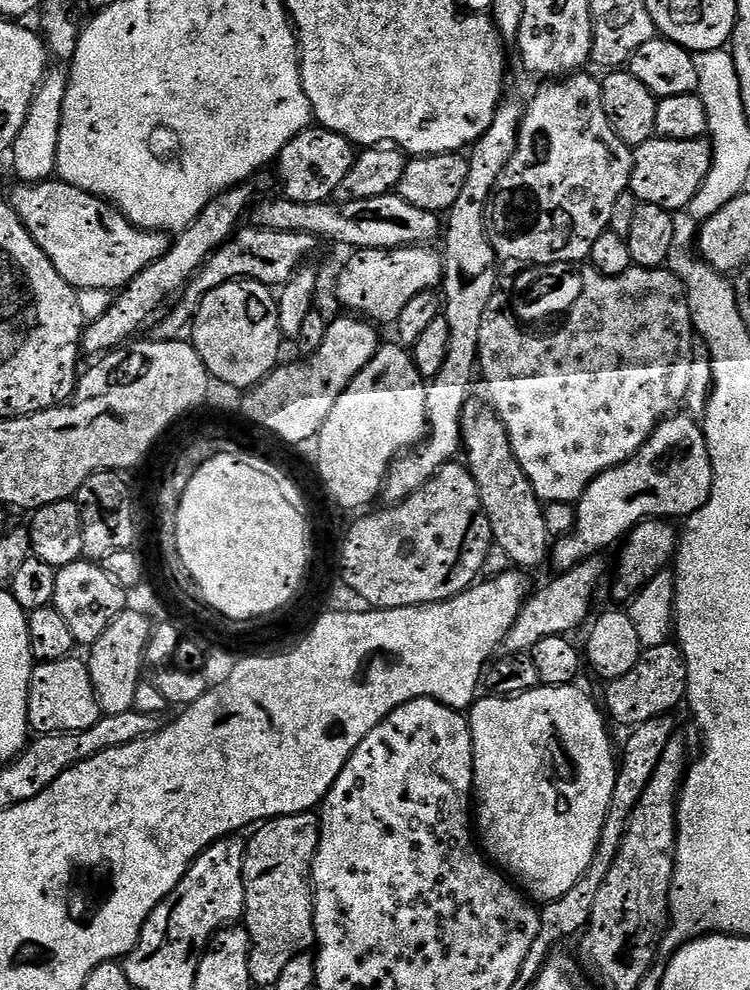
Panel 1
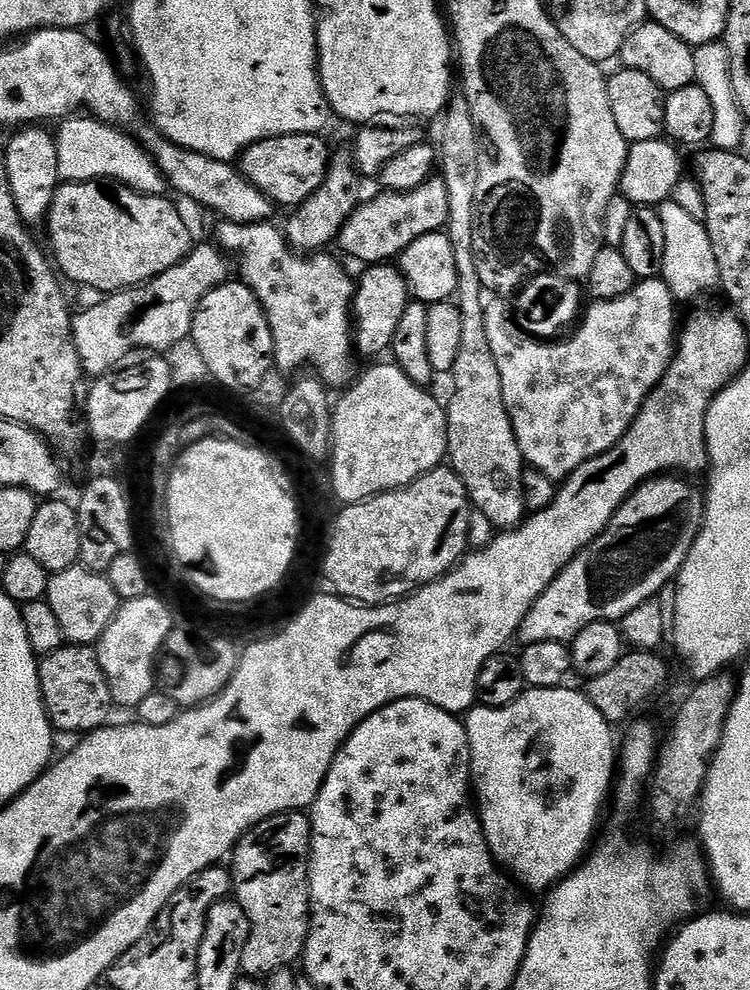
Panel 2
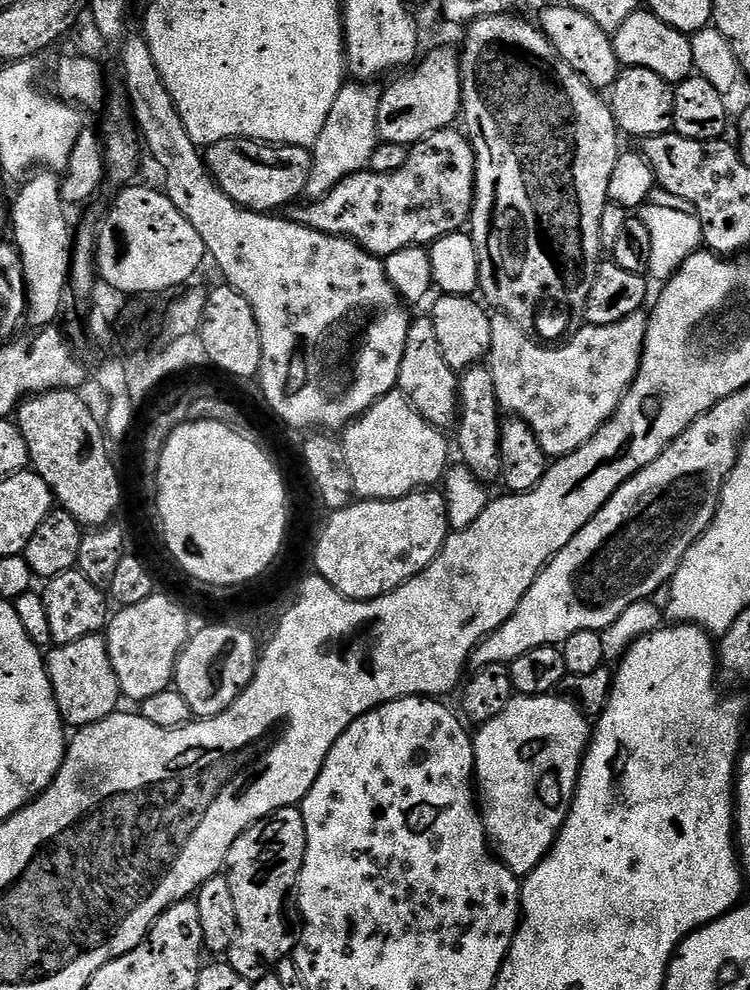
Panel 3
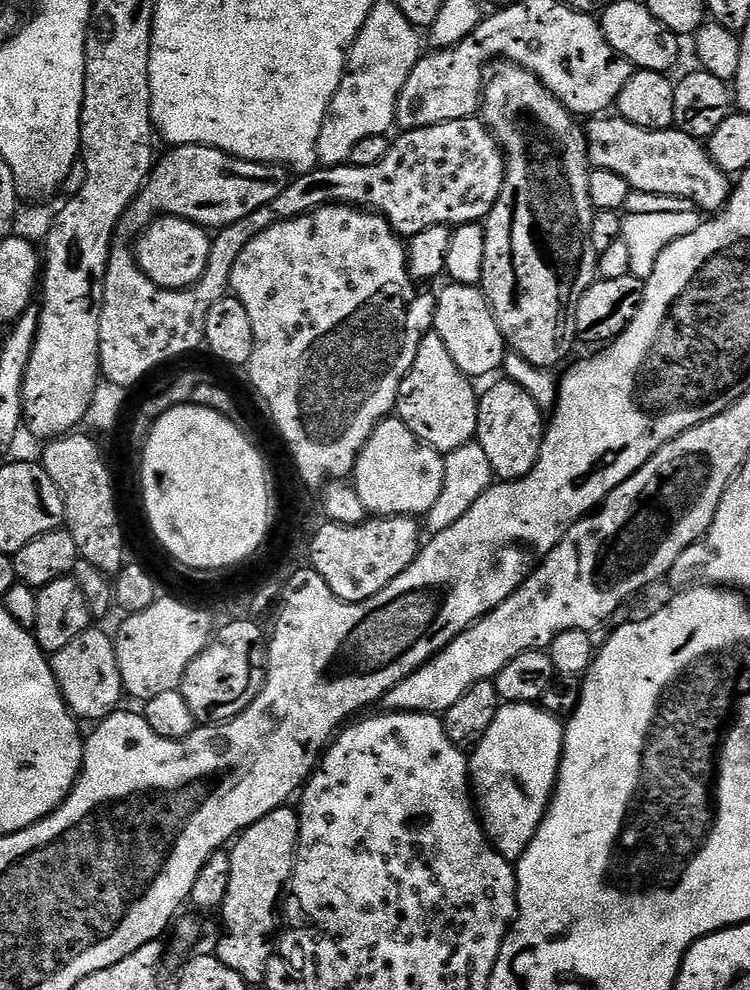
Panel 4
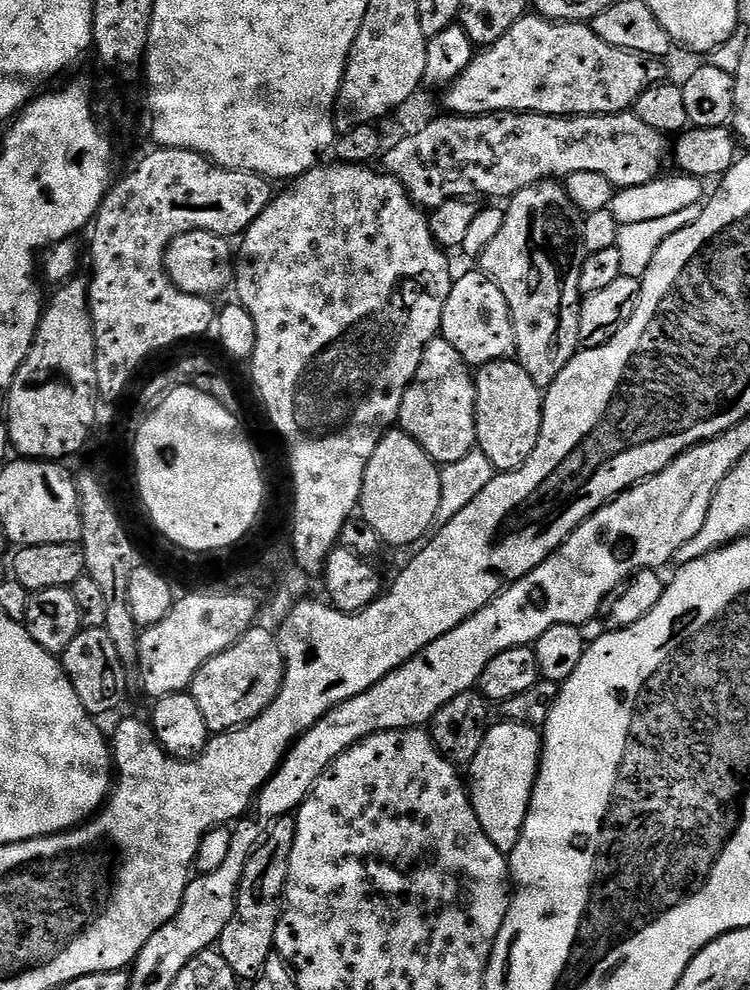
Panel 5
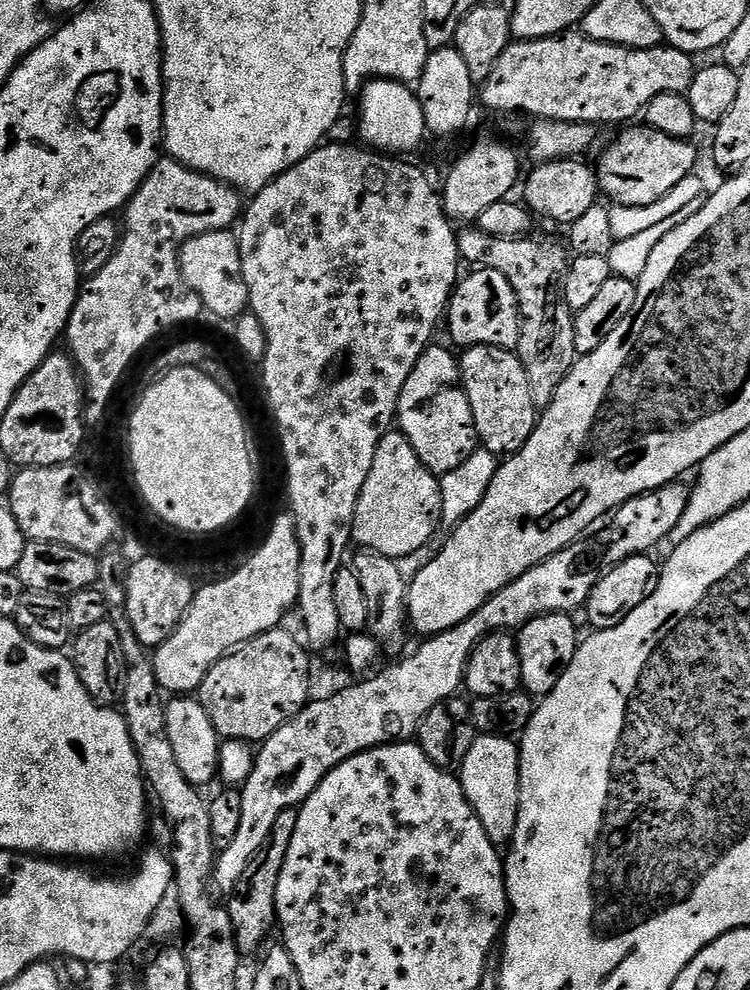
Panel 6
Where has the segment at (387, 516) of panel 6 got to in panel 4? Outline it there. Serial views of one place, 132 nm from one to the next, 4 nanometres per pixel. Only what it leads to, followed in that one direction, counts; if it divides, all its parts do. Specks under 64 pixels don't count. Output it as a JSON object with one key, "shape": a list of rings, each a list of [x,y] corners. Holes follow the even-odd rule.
{"shape":[[[398,418],[384,420],[370,434],[366,446],[356,459],[354,487],[358,490],[358,498],[362,498],[362,506],[373,517],[377,516],[410,516],[420,518],[429,512],[439,498],[443,488],[444,456],[426,446]]]}

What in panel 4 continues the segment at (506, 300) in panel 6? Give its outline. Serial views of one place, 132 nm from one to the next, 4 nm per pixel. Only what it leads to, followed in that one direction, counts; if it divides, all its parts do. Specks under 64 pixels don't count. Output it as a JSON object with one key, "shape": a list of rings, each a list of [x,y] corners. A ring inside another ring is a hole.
{"shape":[[[448,282],[445,285],[436,296],[436,313],[432,323],[442,342],[446,342],[446,350],[450,350],[458,370],[462,370],[470,378],[488,376],[491,372],[499,373],[504,366],[506,345],[488,299],[474,284]]]}

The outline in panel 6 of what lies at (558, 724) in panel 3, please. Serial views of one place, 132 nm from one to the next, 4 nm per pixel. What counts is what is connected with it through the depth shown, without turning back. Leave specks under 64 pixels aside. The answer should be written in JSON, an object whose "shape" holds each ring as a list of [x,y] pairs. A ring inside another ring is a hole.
{"shape":[[[504,734],[477,735],[458,773],[466,798],[478,814],[482,830],[486,830],[486,838],[497,846],[511,845],[520,809],[520,749],[515,739],[507,740],[506,737]]]}

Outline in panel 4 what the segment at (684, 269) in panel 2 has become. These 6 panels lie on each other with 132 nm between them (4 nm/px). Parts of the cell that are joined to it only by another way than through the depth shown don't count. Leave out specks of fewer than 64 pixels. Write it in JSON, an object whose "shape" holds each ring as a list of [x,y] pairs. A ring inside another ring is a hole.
{"shape":[[[629,191],[623,207],[629,216],[625,215],[620,221],[620,239],[626,242],[626,250],[630,250],[631,275],[639,280],[648,280],[654,270],[654,262],[658,262],[658,254],[662,254],[670,242],[678,242],[678,238],[686,238],[686,234],[698,230],[702,216],[693,208],[694,205],[686,198]]]}

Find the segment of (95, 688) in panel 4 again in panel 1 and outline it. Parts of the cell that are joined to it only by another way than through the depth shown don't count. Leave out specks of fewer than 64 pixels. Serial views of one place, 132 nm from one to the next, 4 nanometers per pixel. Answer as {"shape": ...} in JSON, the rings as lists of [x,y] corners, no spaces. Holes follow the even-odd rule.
{"shape":[[[70,655],[54,662],[39,662],[33,667],[28,691],[28,726],[36,736],[58,736],[62,732],[90,730],[90,726],[100,720],[102,713],[90,670],[83,659],[76,659],[75,655]]]}

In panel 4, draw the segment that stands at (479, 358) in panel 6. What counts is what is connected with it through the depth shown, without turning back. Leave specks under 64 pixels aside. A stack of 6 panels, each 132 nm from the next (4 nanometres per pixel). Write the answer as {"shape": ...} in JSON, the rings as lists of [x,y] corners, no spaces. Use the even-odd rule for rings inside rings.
{"shape":[[[500,378],[485,392],[483,389],[478,399],[480,405],[475,443],[480,444],[490,458],[493,477],[501,481],[521,480],[530,474],[530,470],[534,470],[540,457],[546,427],[545,413],[536,405],[534,398],[522,390],[522,386],[507,378]]]}

